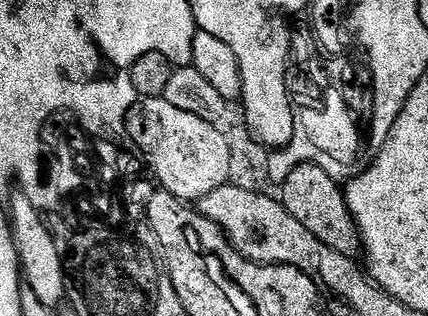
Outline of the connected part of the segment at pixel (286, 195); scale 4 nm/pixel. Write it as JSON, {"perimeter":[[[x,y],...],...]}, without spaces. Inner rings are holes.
{"perimeter":[[[308,161],[299,163],[291,169],[286,180],[280,185],[279,193],[279,202],[285,206],[287,213],[291,213],[291,217],[300,221],[310,233],[315,233],[315,237],[319,237],[323,245],[331,245],[335,253],[343,253],[350,257],[358,254],[363,244],[345,201],[342,184],[331,178],[324,167],[318,167],[317,164]]]}

